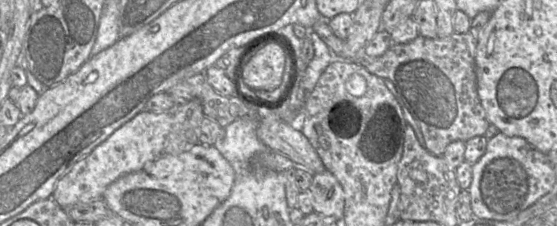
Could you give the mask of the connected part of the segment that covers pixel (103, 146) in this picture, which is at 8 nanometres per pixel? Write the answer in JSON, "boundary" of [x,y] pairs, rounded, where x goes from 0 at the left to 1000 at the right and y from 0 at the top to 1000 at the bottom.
{"boundary":[[[253,491],[171,650],[162,681],[144,704],[122,765],[108,788],[93,876],[111,920],[183,881],[194,823],[212,788],[253,752],[266,717],[293,681],[307,566],[309,496]]]}

